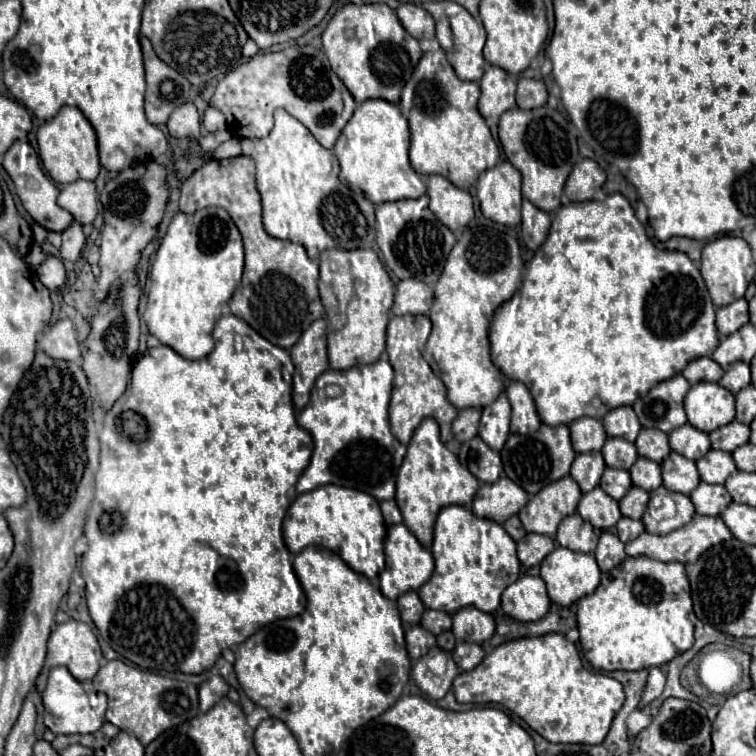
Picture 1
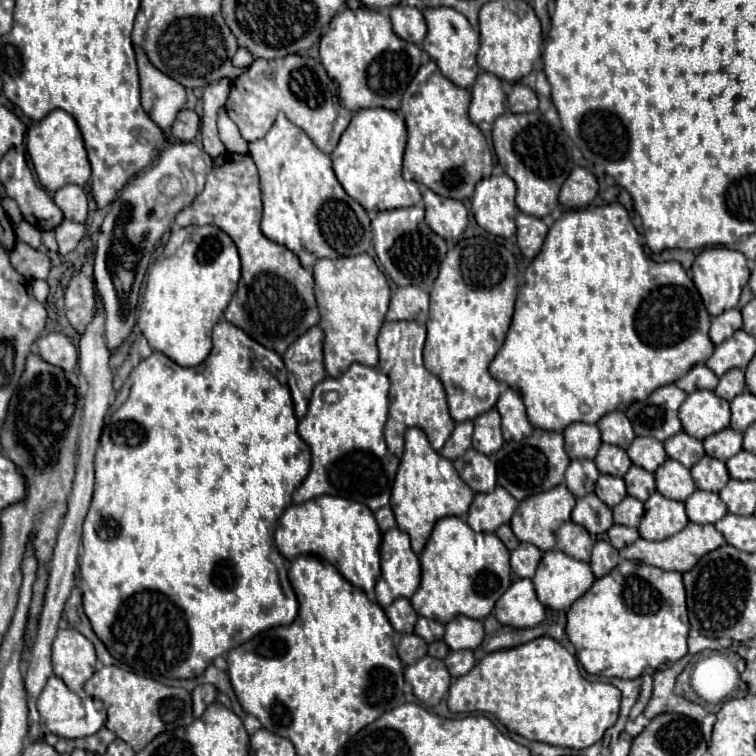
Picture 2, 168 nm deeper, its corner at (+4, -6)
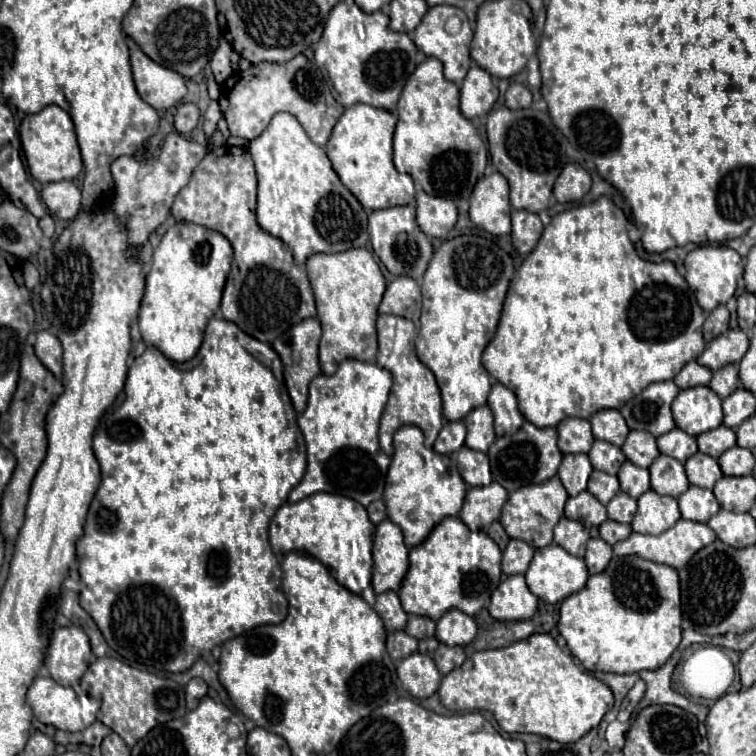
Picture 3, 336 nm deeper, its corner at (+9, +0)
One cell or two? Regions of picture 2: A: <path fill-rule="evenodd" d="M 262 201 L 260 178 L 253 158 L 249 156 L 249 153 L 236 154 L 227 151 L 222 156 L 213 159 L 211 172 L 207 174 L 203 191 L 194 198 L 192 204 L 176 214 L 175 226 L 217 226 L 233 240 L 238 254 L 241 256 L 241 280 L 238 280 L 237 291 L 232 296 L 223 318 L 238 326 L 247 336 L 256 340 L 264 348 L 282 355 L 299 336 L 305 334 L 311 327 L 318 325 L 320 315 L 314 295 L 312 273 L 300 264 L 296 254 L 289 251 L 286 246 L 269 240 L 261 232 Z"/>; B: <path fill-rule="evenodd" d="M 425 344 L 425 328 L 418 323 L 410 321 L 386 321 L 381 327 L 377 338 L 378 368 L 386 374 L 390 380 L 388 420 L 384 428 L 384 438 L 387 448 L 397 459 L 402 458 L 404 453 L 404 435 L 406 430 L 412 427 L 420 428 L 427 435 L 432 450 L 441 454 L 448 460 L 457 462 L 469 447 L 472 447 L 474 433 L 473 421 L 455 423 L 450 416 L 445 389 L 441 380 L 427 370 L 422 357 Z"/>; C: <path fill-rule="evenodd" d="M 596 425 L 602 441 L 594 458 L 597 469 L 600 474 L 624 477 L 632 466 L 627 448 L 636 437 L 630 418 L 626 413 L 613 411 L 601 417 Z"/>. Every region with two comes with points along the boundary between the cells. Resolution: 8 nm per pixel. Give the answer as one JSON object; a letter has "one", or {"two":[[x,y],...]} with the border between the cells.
{"A":"one","B":{"two":[[456,423],[447,438],[438,453]]},"C":{"two":[[602,443],[618,445],[626,451]]}}

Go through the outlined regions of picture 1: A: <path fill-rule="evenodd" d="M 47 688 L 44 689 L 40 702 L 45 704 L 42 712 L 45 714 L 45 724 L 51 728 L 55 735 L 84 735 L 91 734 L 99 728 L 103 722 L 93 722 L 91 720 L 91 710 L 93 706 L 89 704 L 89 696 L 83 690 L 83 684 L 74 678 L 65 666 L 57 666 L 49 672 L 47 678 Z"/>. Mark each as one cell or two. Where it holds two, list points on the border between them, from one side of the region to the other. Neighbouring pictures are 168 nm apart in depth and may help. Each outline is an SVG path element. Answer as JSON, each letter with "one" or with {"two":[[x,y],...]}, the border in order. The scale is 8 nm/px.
{"A":"one"}

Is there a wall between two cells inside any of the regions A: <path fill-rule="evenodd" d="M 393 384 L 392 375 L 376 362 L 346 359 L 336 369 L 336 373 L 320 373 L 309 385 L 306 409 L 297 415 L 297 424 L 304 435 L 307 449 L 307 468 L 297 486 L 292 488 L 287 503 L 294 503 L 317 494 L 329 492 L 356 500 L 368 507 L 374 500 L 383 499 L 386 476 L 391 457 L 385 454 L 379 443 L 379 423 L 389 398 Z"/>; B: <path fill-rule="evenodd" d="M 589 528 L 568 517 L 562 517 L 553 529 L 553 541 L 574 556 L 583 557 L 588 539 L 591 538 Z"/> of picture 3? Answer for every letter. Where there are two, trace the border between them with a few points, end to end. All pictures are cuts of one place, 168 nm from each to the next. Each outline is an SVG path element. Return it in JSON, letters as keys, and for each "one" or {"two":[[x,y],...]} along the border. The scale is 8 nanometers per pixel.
{"A":"one","B":"one"}

